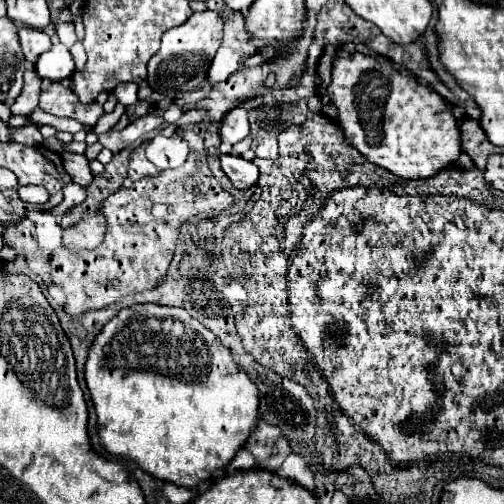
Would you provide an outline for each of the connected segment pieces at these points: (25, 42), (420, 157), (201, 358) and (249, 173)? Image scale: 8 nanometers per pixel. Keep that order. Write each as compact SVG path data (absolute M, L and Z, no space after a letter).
M18 29L18 37L20 37L20 45L22 45L22 51L24 51L24 57L34 63L36 57L44 51L48 51L48 35L44 35L42 31L36 31L36 29Z
M340 53L332 59L328 97L338 109L338 125L346 141L370 163L402 177L426 179L460 155L460 131L450 105L408 69L386 69L372 55Z
M138 303L138 305L130 305L130 307L120 309L116 313L116 317L112 317L102 327L102 331L96 335L94 343L90 345L86 367L84 367L84 377L86 377L90 399L94 403L94 411L96 411L96 417L98 417L100 445L112 457L134 461L140 469L144 469L152 477L156 477L160 481L168 481L168 483L180 485L180 487L188 487L188 489L198 487L202 481L210 479L214 469L226 467L230 463L230 459L234 457L234 453L246 443L246 439L250 437L250 433L252 433L252 429L256 425L256 419L258 419L256 385L238 367L238 363L232 359L230 351L226 353L226 347L218 341L218 337L210 329L206 329L198 319L194 319L192 315L188 315L180 307L166 307L166 305L154 305L154 303Z
M220 155L220 165L236 189L248 189L258 181L258 167L234 155Z

